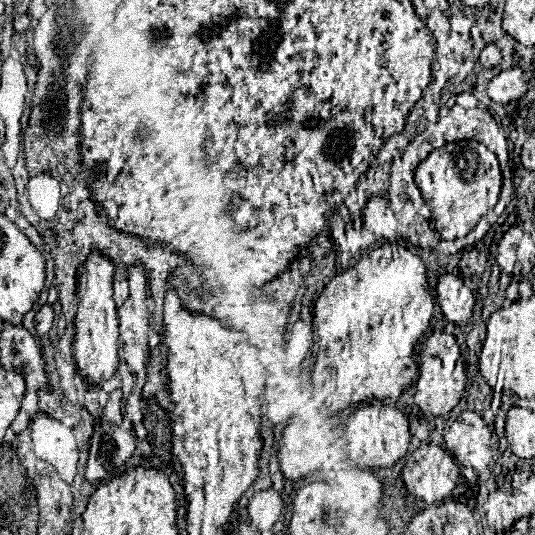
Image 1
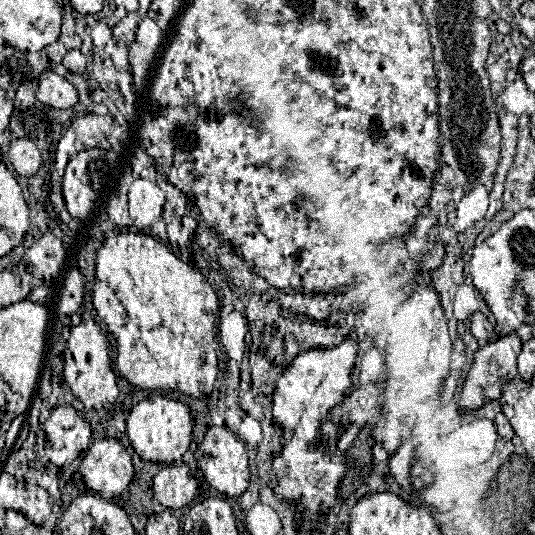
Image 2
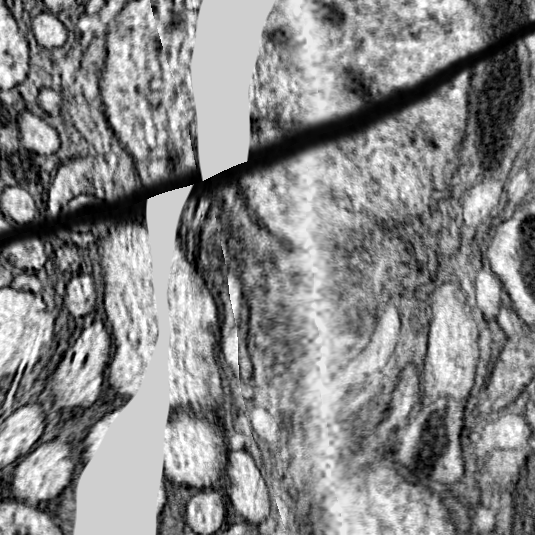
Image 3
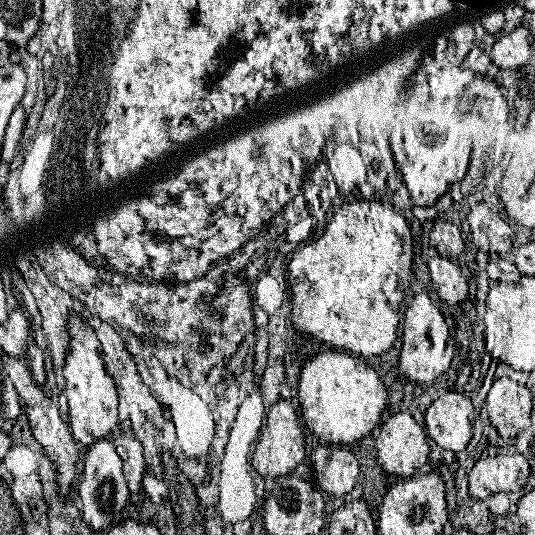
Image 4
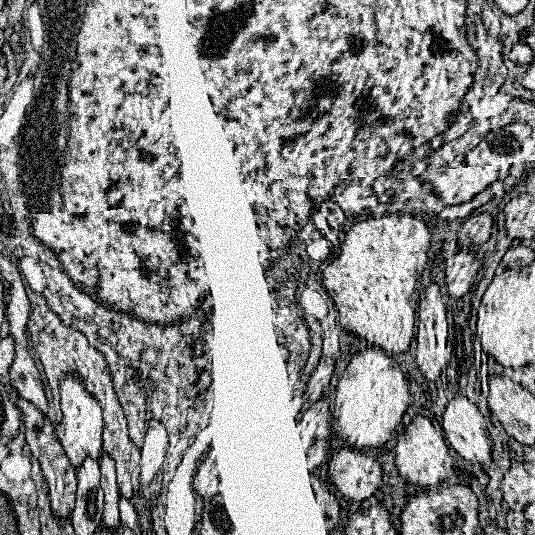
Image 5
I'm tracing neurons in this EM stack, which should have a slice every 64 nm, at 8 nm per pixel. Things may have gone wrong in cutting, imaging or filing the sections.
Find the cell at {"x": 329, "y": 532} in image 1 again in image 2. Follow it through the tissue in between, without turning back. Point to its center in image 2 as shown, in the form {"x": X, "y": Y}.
{"x": 210, "y": 533}

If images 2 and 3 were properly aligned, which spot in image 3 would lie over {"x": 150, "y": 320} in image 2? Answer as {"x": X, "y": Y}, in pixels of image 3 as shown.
{"x": 148, "y": 331}

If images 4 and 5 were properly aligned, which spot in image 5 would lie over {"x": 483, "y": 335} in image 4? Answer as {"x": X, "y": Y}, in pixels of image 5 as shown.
{"x": 472, "y": 330}

